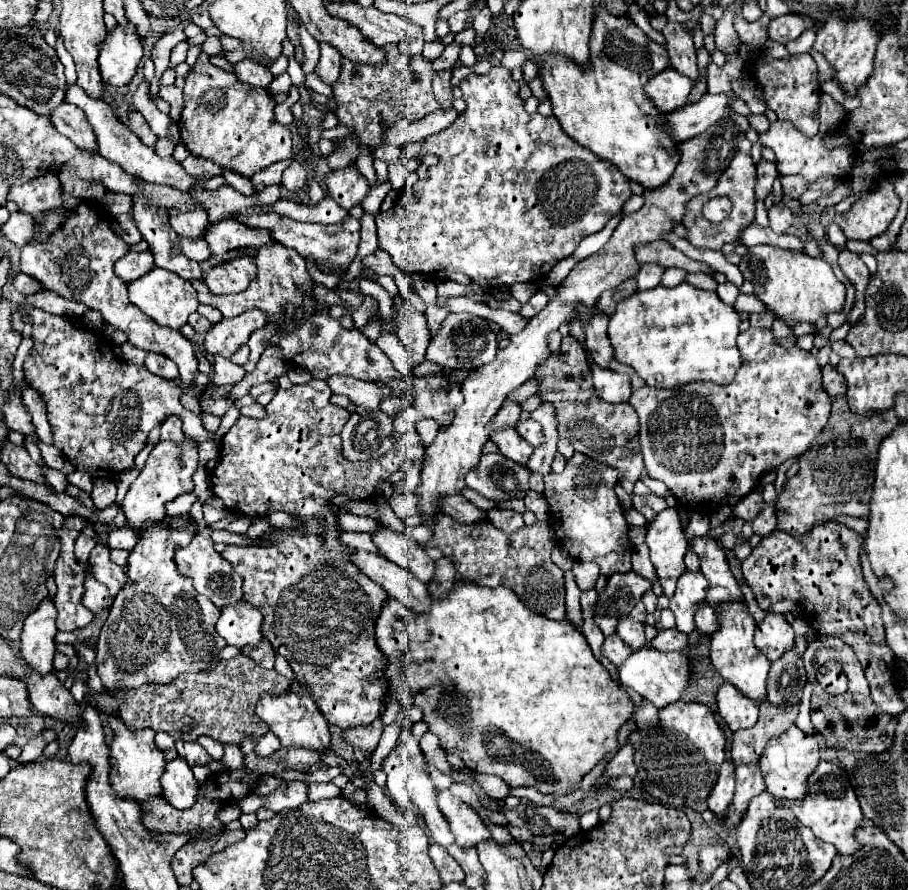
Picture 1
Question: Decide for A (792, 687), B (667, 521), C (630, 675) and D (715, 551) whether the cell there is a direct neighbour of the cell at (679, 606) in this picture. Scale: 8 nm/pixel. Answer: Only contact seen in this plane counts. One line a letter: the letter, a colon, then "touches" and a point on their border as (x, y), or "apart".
A: apart
B: touches (676, 582)
C: apart
D: touches (707, 582)

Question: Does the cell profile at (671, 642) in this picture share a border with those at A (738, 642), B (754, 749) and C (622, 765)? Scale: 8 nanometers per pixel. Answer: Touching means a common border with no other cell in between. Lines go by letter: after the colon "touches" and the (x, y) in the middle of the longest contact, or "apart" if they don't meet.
A: apart
B: apart
C: apart

